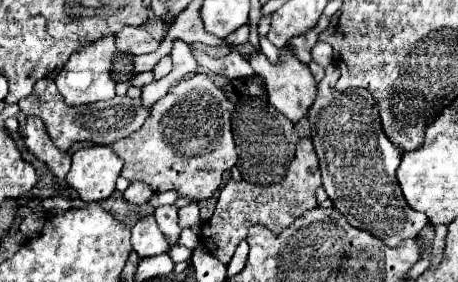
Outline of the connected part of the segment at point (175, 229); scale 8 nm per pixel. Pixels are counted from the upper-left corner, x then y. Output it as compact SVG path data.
M160 206L160 208L156 208L156 214L154 214L160 232L168 240L168 246L176 246L180 240L180 234L182 234L176 214L178 214L178 210L174 206Z

